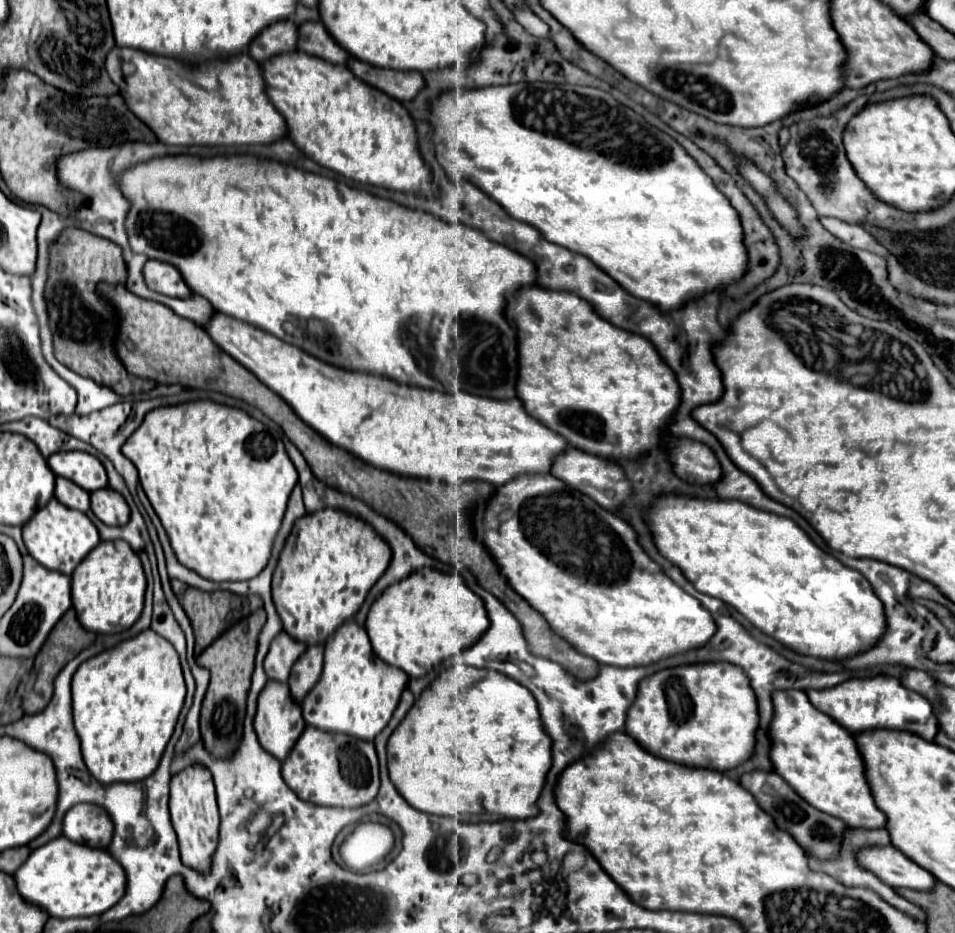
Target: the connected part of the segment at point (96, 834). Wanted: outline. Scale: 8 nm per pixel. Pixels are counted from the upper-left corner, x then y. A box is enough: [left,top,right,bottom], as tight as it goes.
[63,804,113,848]

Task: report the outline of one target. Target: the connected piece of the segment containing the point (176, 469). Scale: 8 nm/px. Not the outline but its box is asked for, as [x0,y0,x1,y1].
[123,400,297,582]

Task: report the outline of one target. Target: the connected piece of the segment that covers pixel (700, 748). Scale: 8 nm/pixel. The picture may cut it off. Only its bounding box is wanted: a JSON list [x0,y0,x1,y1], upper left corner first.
[625,662,759,772]

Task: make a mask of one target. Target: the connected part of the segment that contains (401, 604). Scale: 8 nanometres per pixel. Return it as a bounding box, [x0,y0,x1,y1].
[365,568,489,678]

